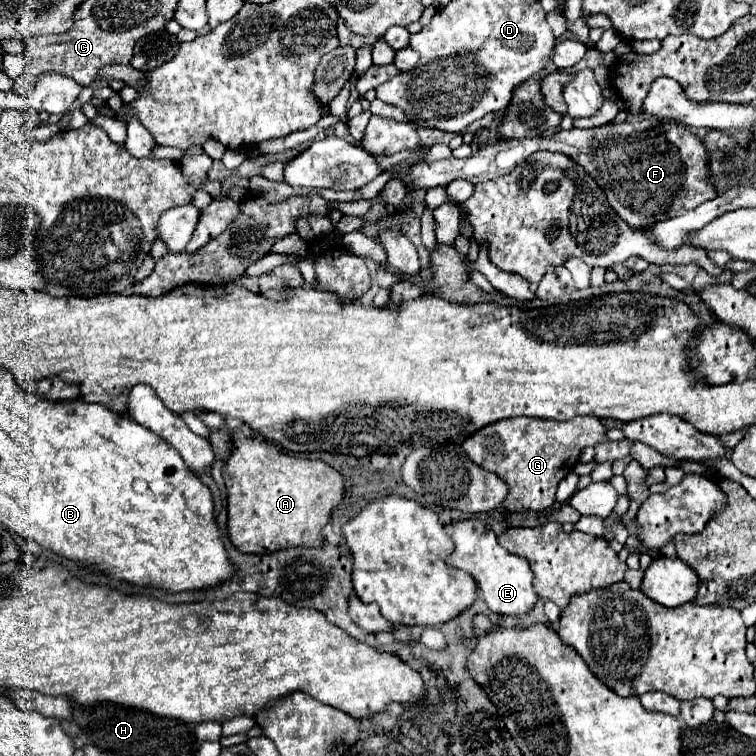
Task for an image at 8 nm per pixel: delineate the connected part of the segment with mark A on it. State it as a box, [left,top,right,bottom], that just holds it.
[224,430,346,554]

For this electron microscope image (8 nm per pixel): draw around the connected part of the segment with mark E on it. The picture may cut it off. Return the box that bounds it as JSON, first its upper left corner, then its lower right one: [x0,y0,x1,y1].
[448,520,538,616]

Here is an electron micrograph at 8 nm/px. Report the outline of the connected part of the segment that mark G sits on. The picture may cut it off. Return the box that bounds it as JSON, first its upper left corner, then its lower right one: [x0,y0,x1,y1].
[462,418,608,510]

